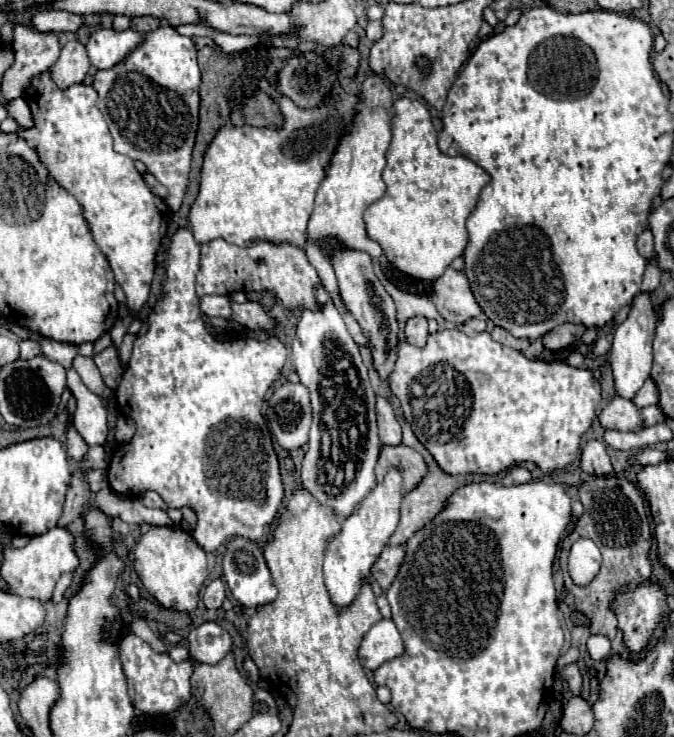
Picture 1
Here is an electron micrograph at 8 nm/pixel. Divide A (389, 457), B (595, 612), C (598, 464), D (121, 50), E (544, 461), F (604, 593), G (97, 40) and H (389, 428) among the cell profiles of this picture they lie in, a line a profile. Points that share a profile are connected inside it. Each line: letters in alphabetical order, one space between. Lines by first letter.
A
B F
C
D G
E
H

